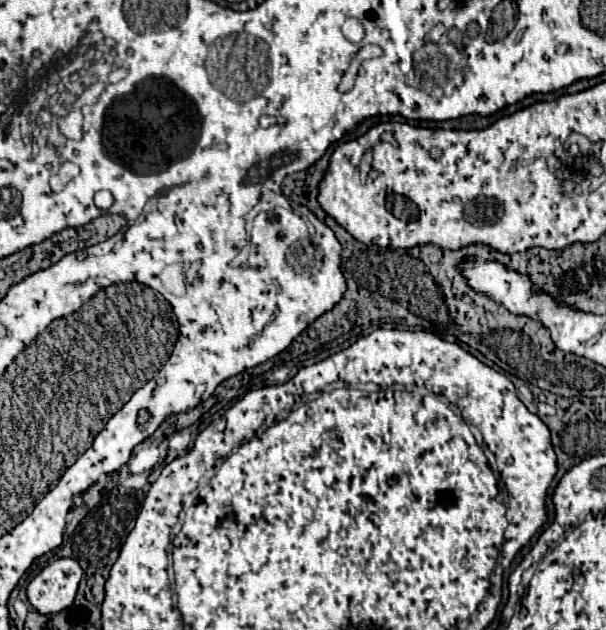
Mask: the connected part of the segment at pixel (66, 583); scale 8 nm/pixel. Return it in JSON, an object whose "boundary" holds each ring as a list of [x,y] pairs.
{"boundary":[[[60,558],[52,564],[48,564],[30,584],[28,584],[28,600],[40,614],[56,614],[64,608],[68,608],[78,592],[78,584],[84,576],[84,570],[74,558]]]}

